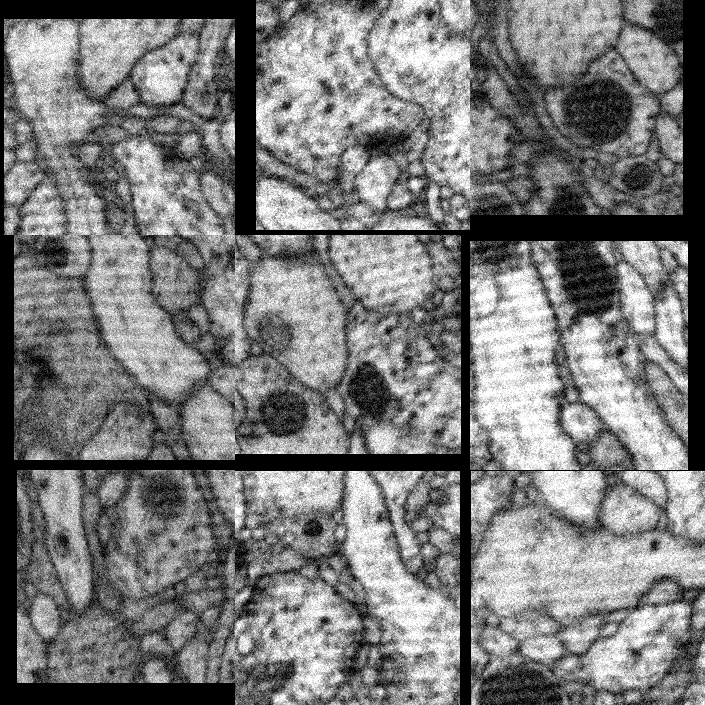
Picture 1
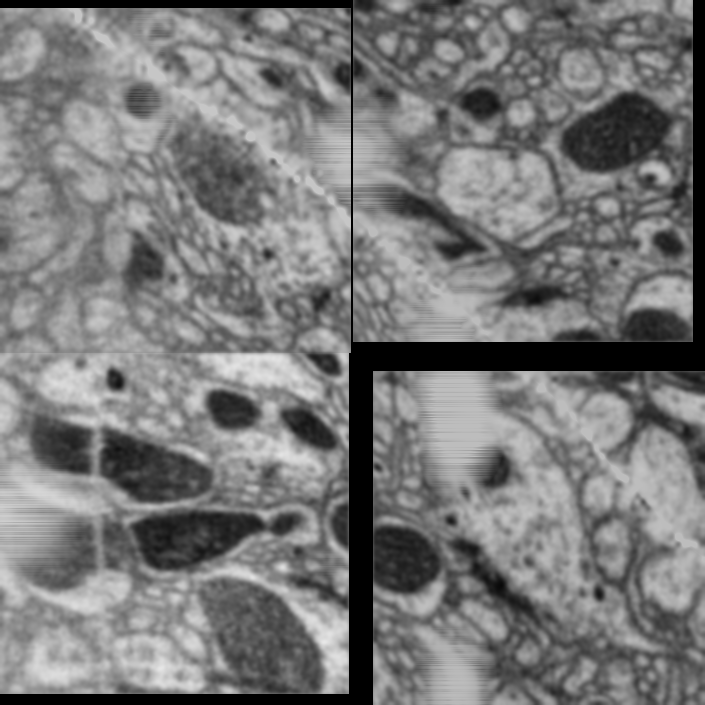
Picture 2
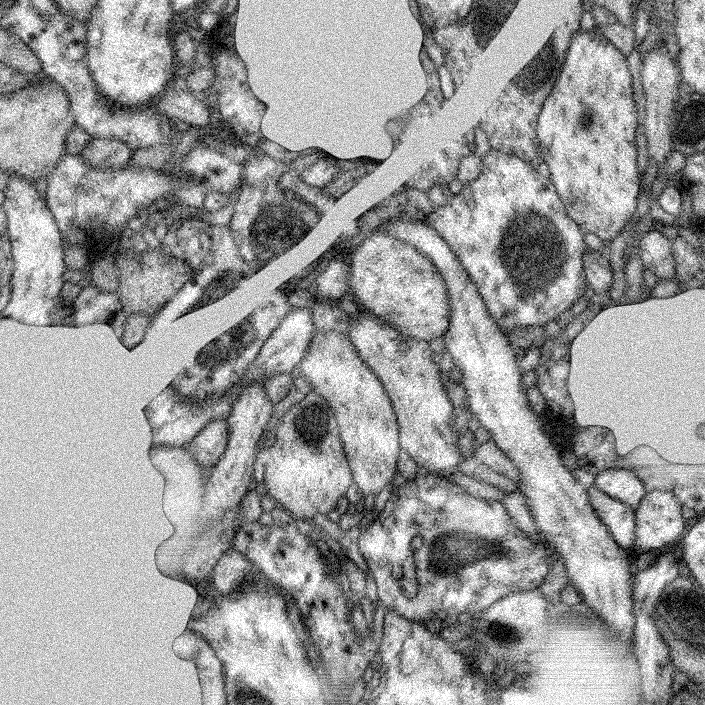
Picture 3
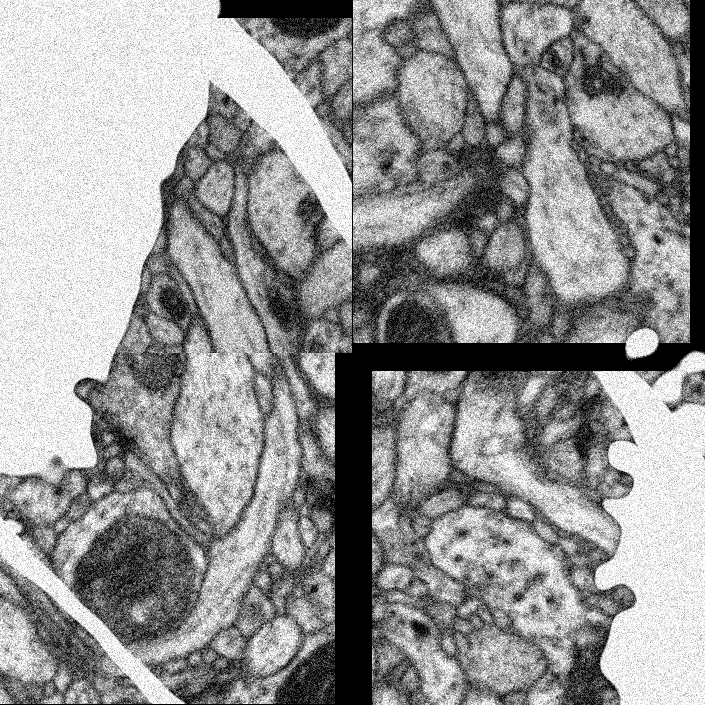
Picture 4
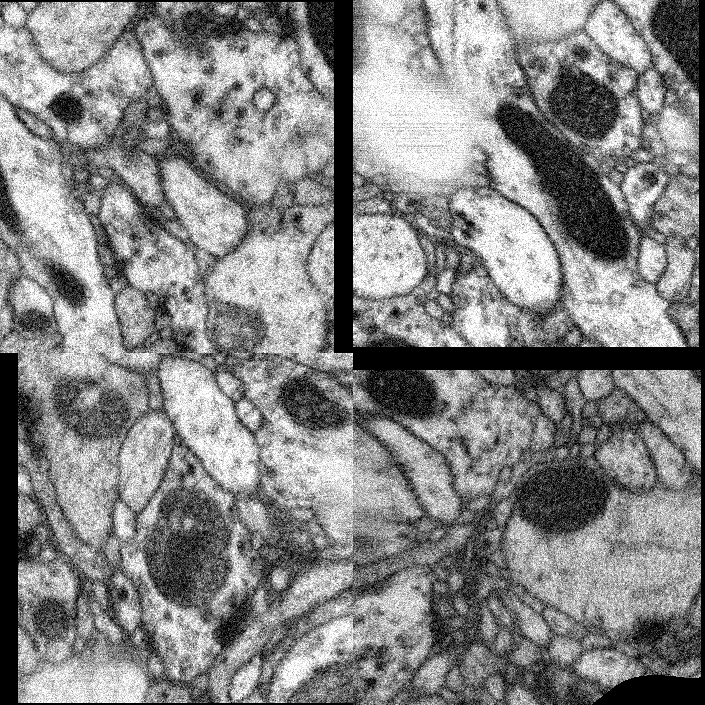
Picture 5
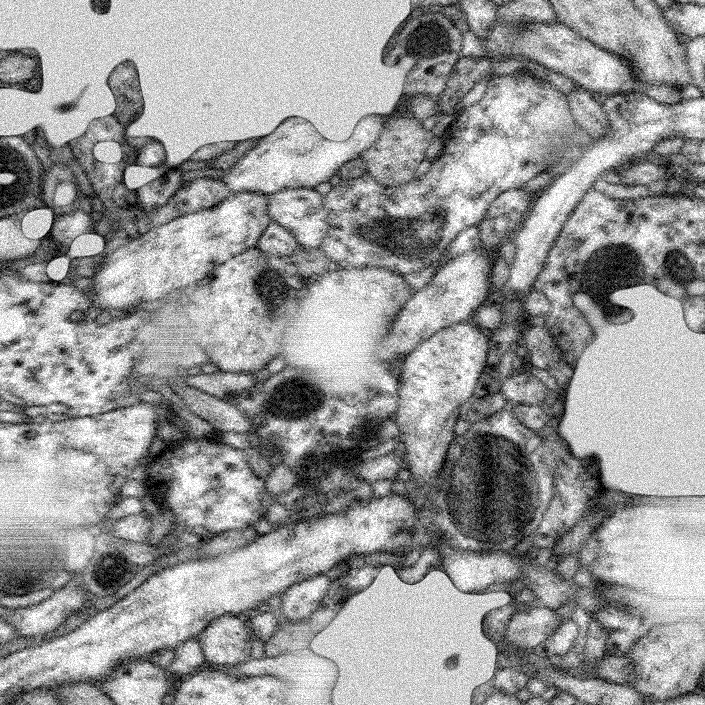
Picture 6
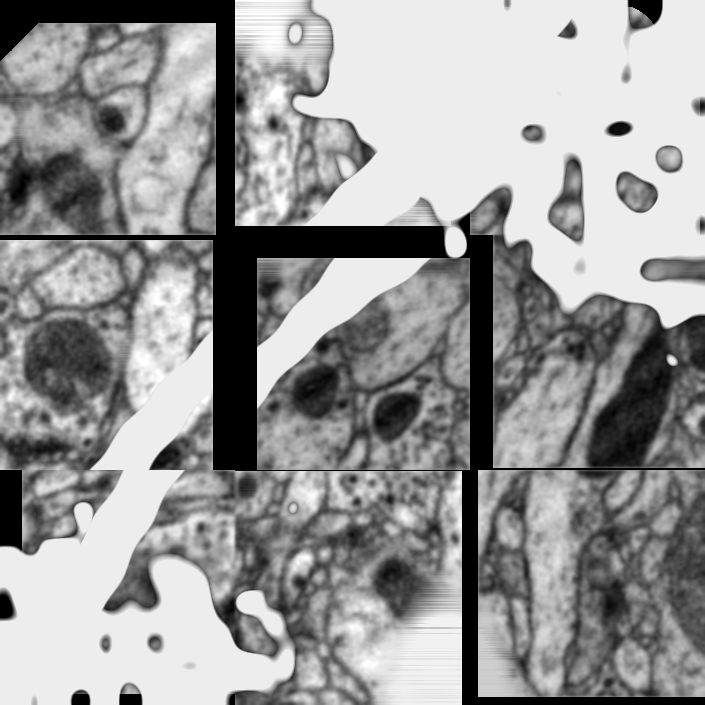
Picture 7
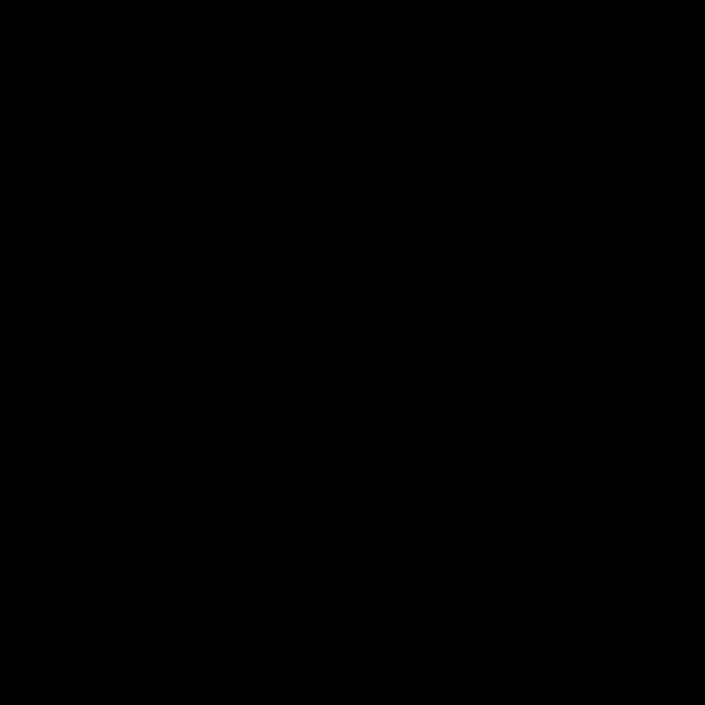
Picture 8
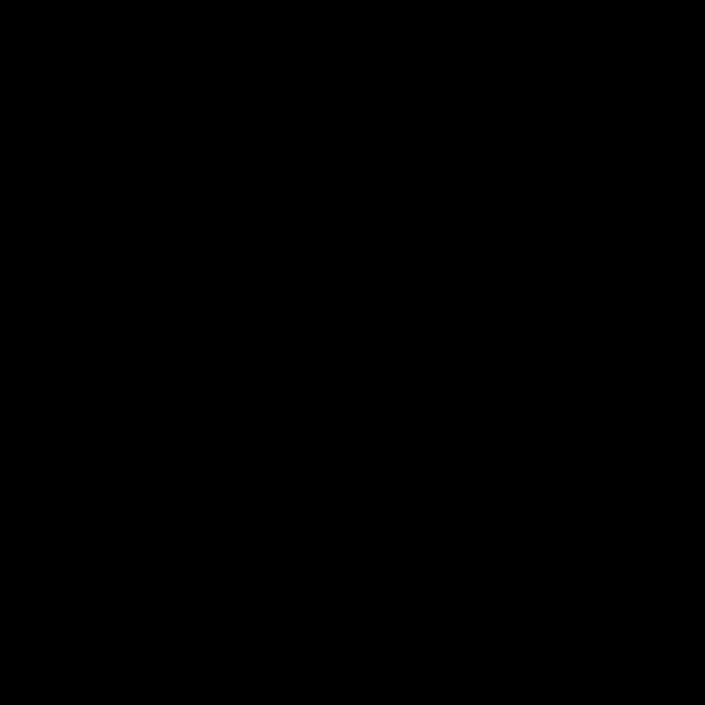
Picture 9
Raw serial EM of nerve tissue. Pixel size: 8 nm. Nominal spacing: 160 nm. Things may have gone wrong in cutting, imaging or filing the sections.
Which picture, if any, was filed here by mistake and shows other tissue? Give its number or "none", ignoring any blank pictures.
2

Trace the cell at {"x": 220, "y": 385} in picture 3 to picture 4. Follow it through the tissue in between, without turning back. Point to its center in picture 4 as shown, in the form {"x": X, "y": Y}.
{"x": 595, "y": 677}

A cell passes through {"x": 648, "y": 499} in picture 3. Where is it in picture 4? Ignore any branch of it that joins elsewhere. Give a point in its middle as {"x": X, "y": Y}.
{"x": 216, "y": 189}

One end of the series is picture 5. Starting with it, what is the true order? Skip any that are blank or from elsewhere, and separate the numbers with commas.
5, 7, 1, 6, 4, 3

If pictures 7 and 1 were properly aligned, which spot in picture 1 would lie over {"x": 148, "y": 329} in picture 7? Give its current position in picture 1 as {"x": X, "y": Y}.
{"x": 205, "y": 440}

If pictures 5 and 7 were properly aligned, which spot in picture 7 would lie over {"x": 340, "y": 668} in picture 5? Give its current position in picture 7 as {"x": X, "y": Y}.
{"x": 133, "y": 581}

